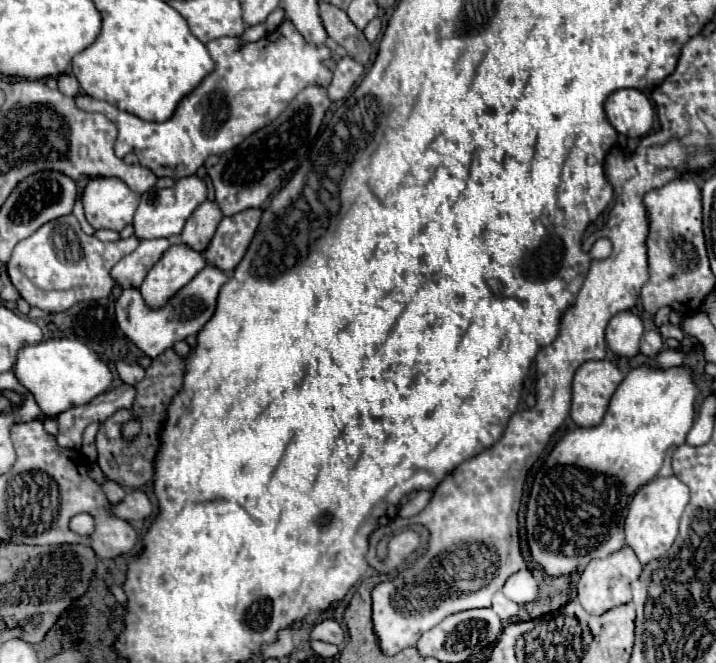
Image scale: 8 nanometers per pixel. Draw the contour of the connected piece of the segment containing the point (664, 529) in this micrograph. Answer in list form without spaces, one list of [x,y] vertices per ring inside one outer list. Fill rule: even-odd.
[[[674,475],[658,477],[636,491],[624,521],[624,533],[626,533],[626,545],[634,549],[642,565],[662,557],[670,549],[670,545],[678,535],[678,521],[684,507],[688,505],[688,499],[690,499],[688,487]]]

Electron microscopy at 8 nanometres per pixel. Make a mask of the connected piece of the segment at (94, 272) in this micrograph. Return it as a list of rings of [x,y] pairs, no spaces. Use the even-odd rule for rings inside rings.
[[[66,215],[42,225],[36,233],[16,245],[8,261],[8,275],[30,307],[38,307],[46,313],[60,313],[74,303],[108,297],[116,287],[116,281],[110,275],[112,265],[132,253],[136,245],[136,237],[102,243],[96,237],[86,235],[74,215]]]

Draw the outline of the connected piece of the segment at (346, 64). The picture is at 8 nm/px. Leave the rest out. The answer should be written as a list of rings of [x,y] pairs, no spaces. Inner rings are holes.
[[[342,57],[334,69],[334,77],[332,77],[332,83],[328,87],[328,97],[332,101],[338,101],[338,99],[344,99],[350,89],[356,85],[356,81],[362,77],[364,73],[364,65],[354,61],[352,57]]]

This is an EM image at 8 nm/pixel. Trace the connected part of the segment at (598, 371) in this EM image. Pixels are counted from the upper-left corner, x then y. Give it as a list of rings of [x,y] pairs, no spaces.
[[[586,361],[578,367],[572,383],[570,417],[580,427],[594,427],[602,421],[608,401],[624,375],[610,361]]]

